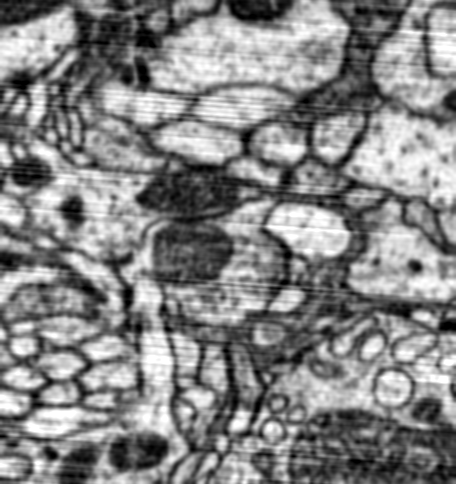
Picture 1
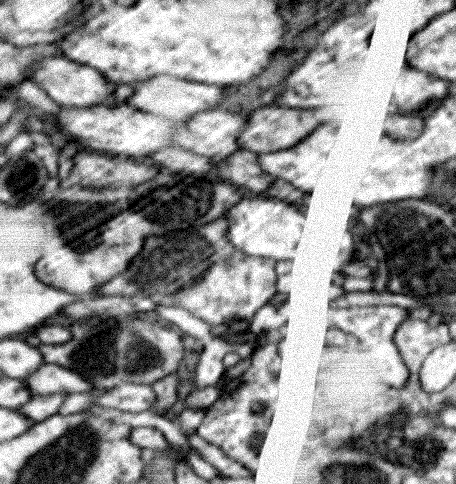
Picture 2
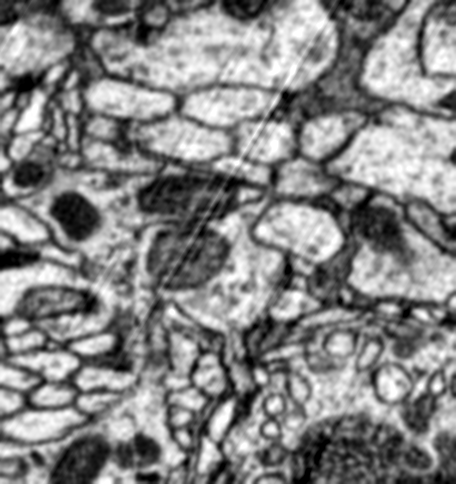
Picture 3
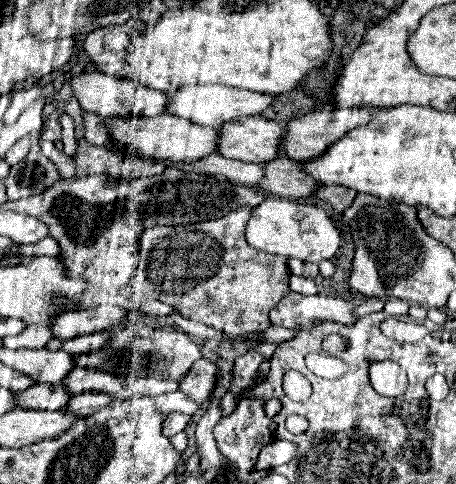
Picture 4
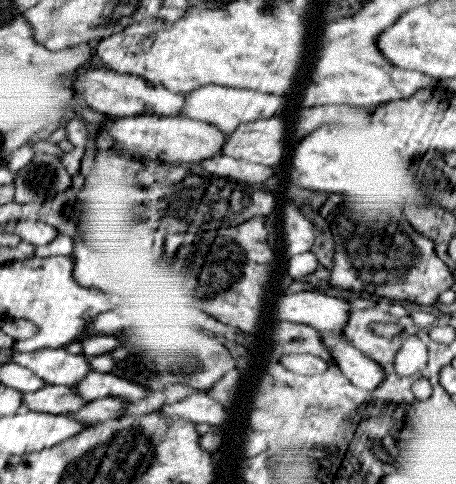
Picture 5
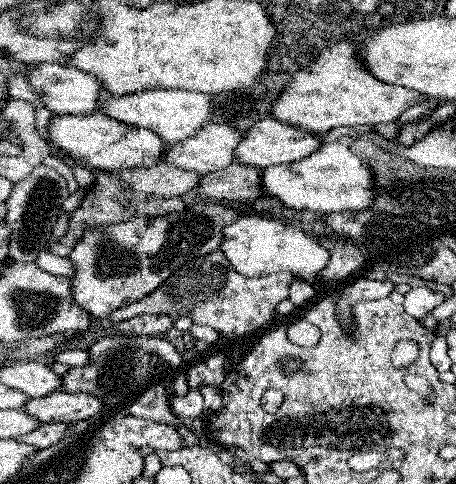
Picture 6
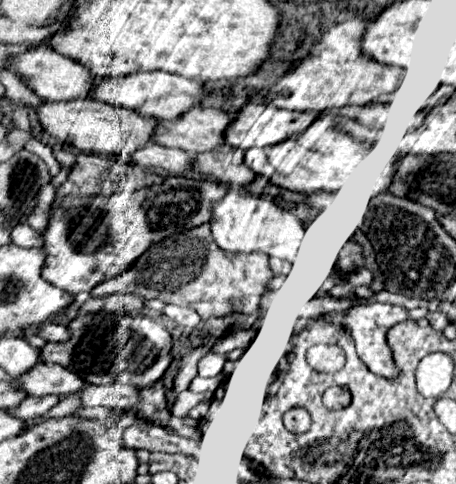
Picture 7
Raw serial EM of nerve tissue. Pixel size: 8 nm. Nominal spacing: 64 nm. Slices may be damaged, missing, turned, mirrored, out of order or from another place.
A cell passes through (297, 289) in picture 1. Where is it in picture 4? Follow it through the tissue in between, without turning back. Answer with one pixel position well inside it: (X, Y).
(294, 309)

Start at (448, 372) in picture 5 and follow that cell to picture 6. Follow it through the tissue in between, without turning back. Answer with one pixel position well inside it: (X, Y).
(440, 359)

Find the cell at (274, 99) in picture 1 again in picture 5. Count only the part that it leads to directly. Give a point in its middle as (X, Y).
(230, 110)

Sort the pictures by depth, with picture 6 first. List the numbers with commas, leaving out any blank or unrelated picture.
6, 7, 2, 5, 4, 3, 1

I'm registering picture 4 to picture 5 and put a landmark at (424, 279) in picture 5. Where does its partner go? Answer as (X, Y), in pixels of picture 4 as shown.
(438, 281)

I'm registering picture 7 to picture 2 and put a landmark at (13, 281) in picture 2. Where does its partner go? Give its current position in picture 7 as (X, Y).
(18, 281)

